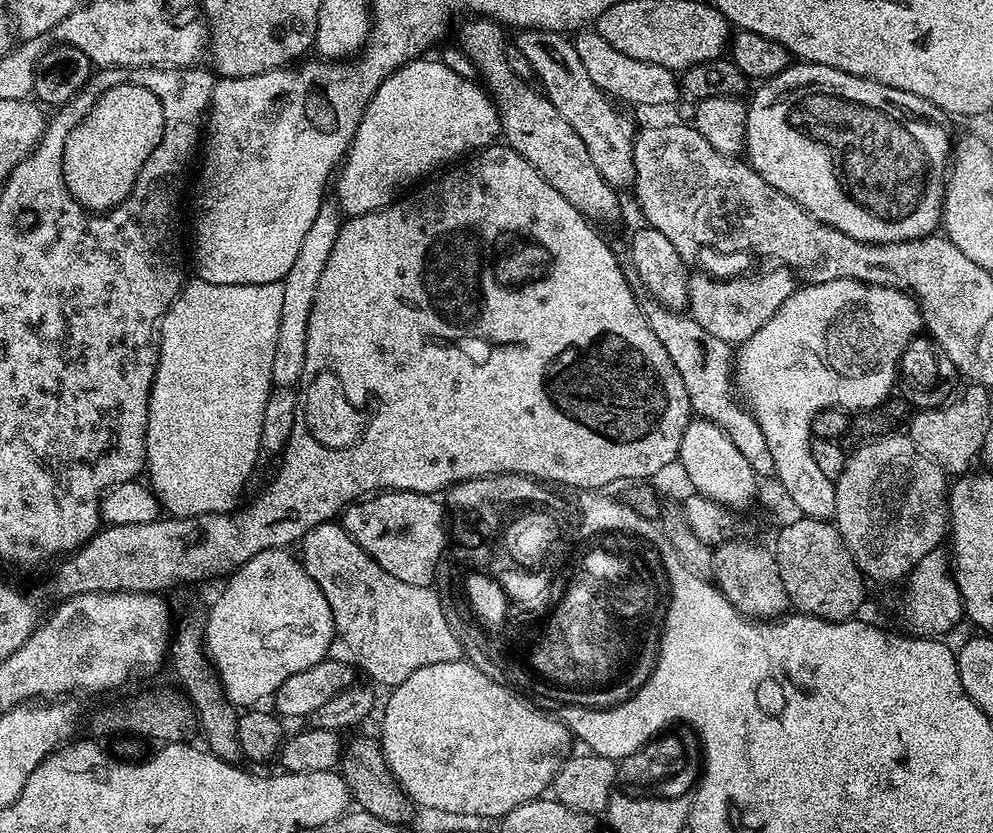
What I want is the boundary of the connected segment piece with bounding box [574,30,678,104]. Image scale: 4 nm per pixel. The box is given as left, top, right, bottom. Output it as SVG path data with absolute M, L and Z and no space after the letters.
M588 30L575 33L574 43L578 50L578 58L582 58L582 66L586 66L590 78L594 78L597 86L613 97L621 96L622 99L629 100L632 104L672 104L675 102L676 88L678 92L678 76L673 69L638 58L630 58L614 50L614 46L610 46L610 42L606 42L606 38L602 38L599 32L584 31Z

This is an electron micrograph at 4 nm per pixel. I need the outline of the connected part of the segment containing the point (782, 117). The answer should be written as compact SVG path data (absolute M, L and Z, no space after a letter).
M807 62L793 63L776 76L763 81L756 93L751 93L752 100L748 105L748 143L746 159L752 169L774 190L786 194L798 206L802 206L815 220L821 220L832 228L837 228L842 234L860 240L864 244L898 244L903 240L923 240L933 235L941 227L942 209L944 206L944 186L946 173L950 168L950 157L954 152L953 137L948 137L948 128L944 125L945 113L934 107L926 98L918 94L910 94L906 90L891 88L880 84L877 80L869 80L867 76L855 76L830 66L809 64Z

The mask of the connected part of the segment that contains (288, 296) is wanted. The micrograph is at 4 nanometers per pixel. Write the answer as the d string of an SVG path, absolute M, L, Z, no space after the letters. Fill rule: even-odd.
M325 202L320 205L314 218L314 226L306 232L302 240L302 250L298 258L294 258L294 266L285 274L282 281L284 294L282 296L282 322L278 332L278 346L274 354L272 367L272 383L276 388L291 389L292 384L300 384L304 369L310 360L310 345L308 342L308 323L314 310L320 279L330 254L334 250L336 239L340 234L342 212L335 203ZM333 204L333 205L332 205ZM309 351L309 352L308 352Z

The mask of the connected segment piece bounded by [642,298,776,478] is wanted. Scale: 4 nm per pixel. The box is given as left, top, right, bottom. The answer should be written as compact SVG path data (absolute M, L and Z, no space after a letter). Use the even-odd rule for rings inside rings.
M648 298L643 301L644 316L650 326L670 354L670 360L682 378L682 386L686 386L688 401L692 403L692 412L697 417L717 424L734 442L742 453L742 458L750 462L757 477L771 477L775 473L774 458L770 458L770 446L766 446L766 434L748 411L747 407L732 401L728 393L730 388L730 369L734 364L734 352L725 340L719 340L714 334L702 330L691 315L684 312L672 312L663 308L656 300ZM740 407L740 408L739 408Z

